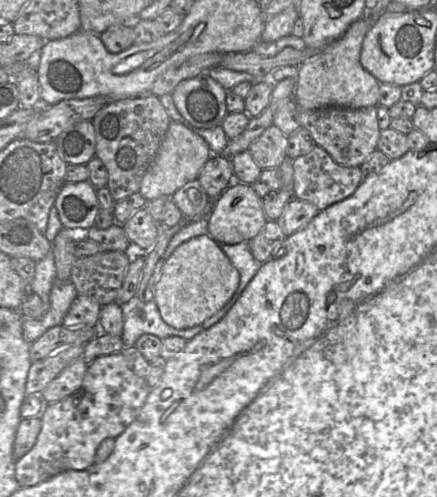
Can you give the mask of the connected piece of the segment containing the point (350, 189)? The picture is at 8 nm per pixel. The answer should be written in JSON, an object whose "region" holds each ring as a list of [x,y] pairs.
{"region":[[[316,146],[307,154],[292,161],[293,197],[313,204],[318,211],[351,196],[363,180],[360,167],[338,164],[321,147]]]}

